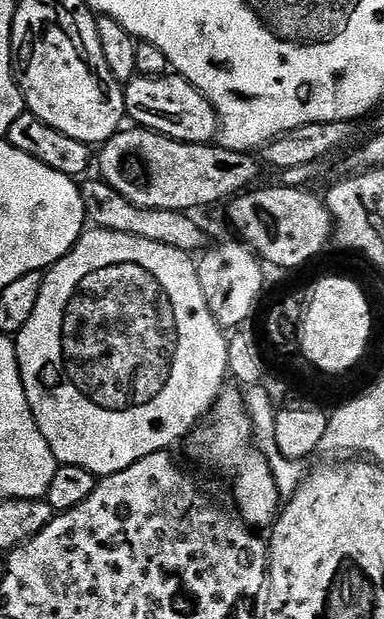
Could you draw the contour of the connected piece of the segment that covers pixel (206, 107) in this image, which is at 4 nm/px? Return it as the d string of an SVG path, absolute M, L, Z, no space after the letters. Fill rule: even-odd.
M177 72L167 73L160 78L143 78L135 76L130 82L125 83L124 93L126 95L126 118L135 127L143 130L154 130L157 134L168 136L177 142L204 142L213 143L218 136L218 117L212 108L212 104L205 98L193 84L183 78Z

